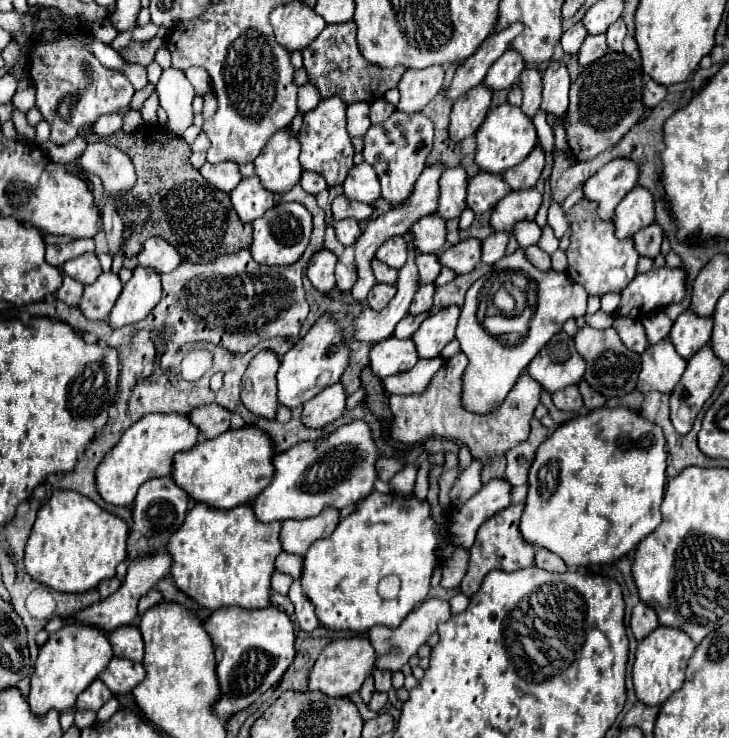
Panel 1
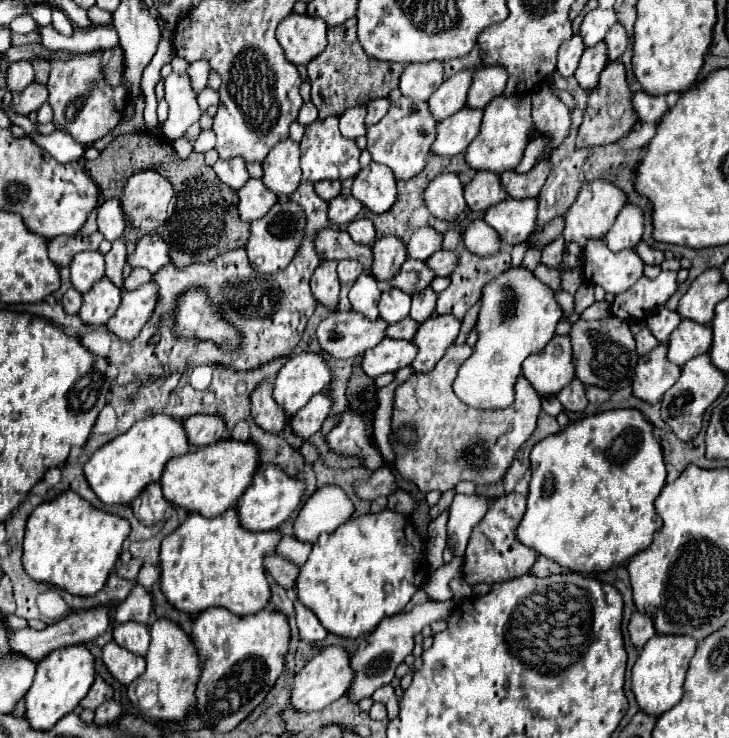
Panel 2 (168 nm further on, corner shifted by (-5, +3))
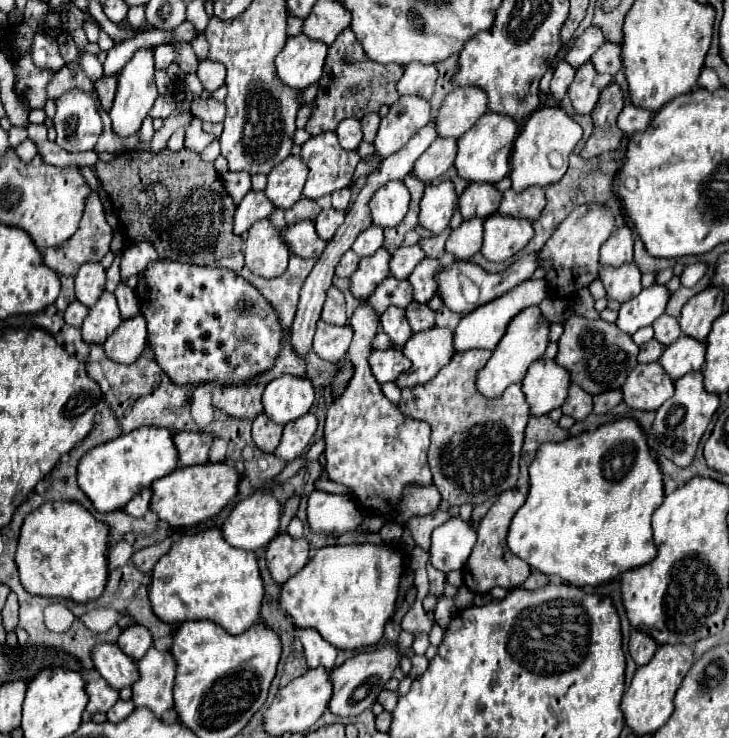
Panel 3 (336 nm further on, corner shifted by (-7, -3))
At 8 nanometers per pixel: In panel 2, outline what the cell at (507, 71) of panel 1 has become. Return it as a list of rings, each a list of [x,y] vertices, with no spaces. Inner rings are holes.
[[[484,66],[476,70],[472,86],[468,90],[466,104],[472,108],[484,108],[492,98],[504,94],[506,82],[508,82],[508,74],[504,72],[504,68]]]

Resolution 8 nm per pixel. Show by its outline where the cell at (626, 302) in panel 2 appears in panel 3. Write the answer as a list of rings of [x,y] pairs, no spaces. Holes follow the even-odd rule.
[[[660,284],[644,288],[636,298],[622,304],[616,320],[618,328],[626,334],[634,334],[644,326],[650,326],[658,316],[664,314],[668,298],[668,290]]]

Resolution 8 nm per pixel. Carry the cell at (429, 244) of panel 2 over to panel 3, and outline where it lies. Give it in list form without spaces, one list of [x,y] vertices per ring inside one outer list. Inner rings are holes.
[[[418,244],[414,246],[400,246],[390,256],[390,274],[398,280],[404,280],[410,276],[410,272],[416,268],[416,264],[424,258],[424,252]]]

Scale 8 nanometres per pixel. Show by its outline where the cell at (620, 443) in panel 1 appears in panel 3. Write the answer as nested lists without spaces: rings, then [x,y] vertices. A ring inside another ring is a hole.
[[[624,418],[624,420],[612,422],[612,424],[604,424],[594,432],[584,432],[584,434],[572,436],[564,442],[548,442],[546,446],[542,446],[538,450],[534,462],[530,464],[530,492],[526,496],[524,506],[512,518],[512,524],[510,524],[510,530],[508,530],[508,548],[512,550],[512,554],[516,554],[524,562],[528,562],[534,570],[538,570],[546,576],[560,576],[562,582],[572,584],[572,586],[580,586],[580,588],[582,586],[600,586],[604,582],[614,580],[616,576],[620,576],[626,570],[644,566],[646,562],[650,562],[656,556],[656,546],[654,546],[652,528],[650,528],[650,516],[662,504],[662,500],[664,500],[662,472],[660,472],[658,464],[654,462],[654,458],[650,456],[650,448],[646,444],[646,438],[644,438],[638,422],[632,420],[632,418]]]

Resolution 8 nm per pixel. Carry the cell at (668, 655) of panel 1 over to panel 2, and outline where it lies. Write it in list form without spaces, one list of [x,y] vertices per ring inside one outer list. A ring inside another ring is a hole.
[[[656,634],[648,644],[640,650],[640,656],[632,668],[632,692],[636,694],[638,706],[652,716],[660,716],[684,694],[684,678],[688,664],[694,656],[696,640],[690,636],[672,636],[672,634]]]

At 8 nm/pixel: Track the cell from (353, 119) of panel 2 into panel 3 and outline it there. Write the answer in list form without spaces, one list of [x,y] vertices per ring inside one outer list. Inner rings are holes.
[[[346,118],[340,122],[338,130],[338,142],[342,148],[346,150],[356,150],[358,144],[362,142],[362,128],[360,128],[360,120],[356,118]]]

